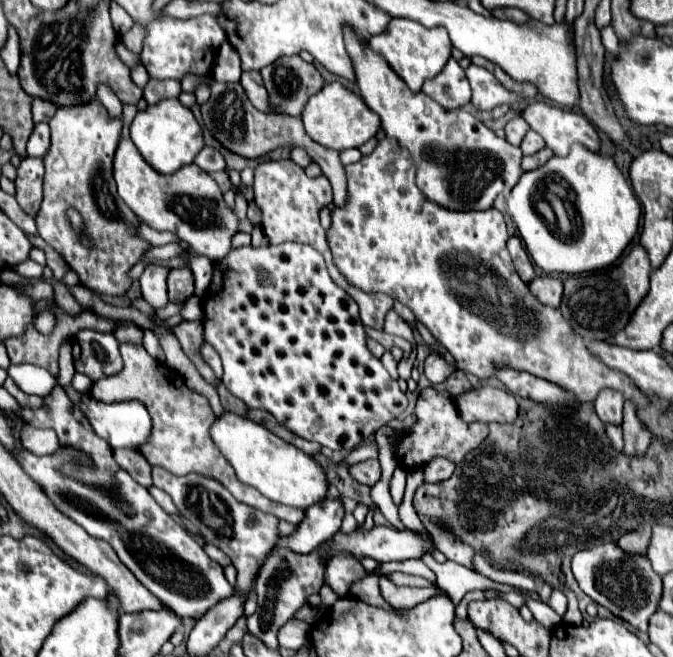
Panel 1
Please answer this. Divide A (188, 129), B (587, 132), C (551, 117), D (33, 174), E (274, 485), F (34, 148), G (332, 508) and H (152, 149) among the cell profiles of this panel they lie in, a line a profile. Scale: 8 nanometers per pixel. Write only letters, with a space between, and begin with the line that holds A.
A H
B C
D
E
F
G

